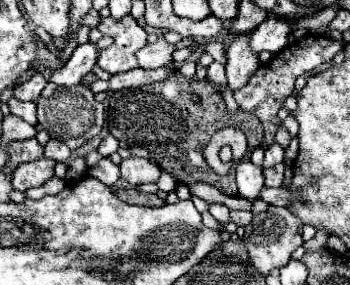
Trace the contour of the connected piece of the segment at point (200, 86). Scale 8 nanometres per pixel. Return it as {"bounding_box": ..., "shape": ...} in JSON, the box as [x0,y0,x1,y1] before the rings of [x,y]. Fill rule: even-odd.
{"bounding_box":[108,71,262,185],"shape":[[[174,71],[168,79],[138,87],[138,89],[124,89],[116,91],[108,99],[108,129],[118,141],[126,141],[130,147],[138,145],[148,149],[162,171],[170,173],[178,183],[192,185],[188,181],[190,173],[214,173],[202,149],[208,139],[222,127],[234,125],[236,129],[244,131],[250,143],[250,151],[260,145],[262,141],[262,125],[252,113],[236,111],[230,113],[222,93],[208,81],[200,81],[196,77],[188,79],[180,71]],[[192,93],[196,93],[202,101],[192,103]]]}

